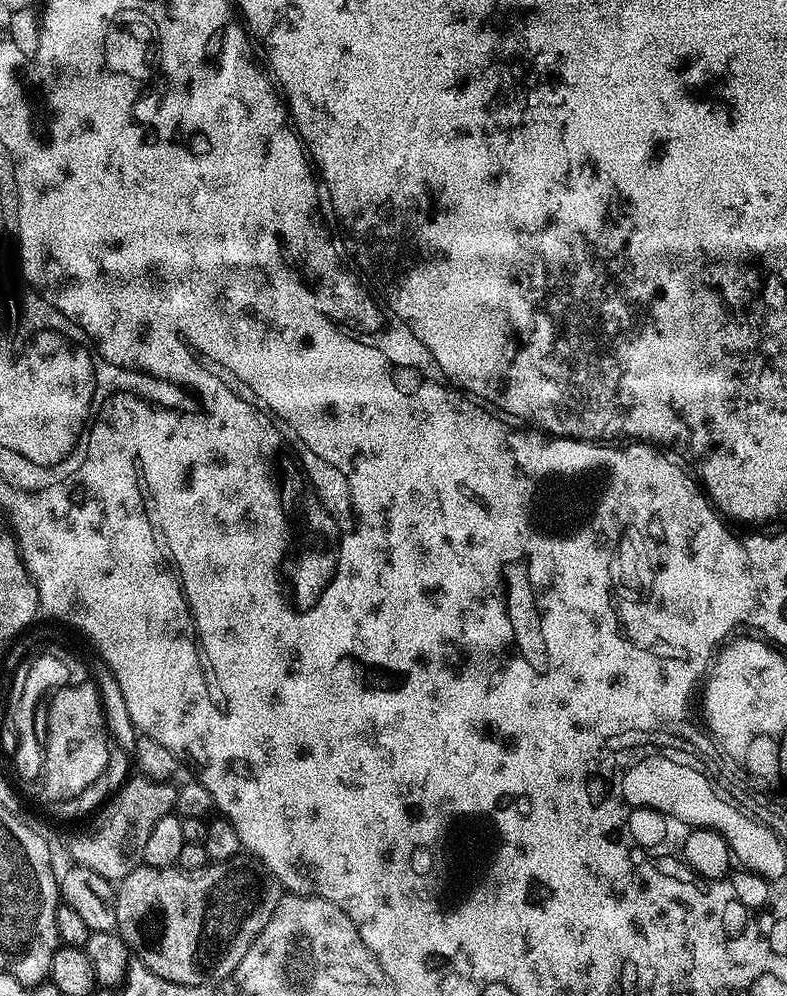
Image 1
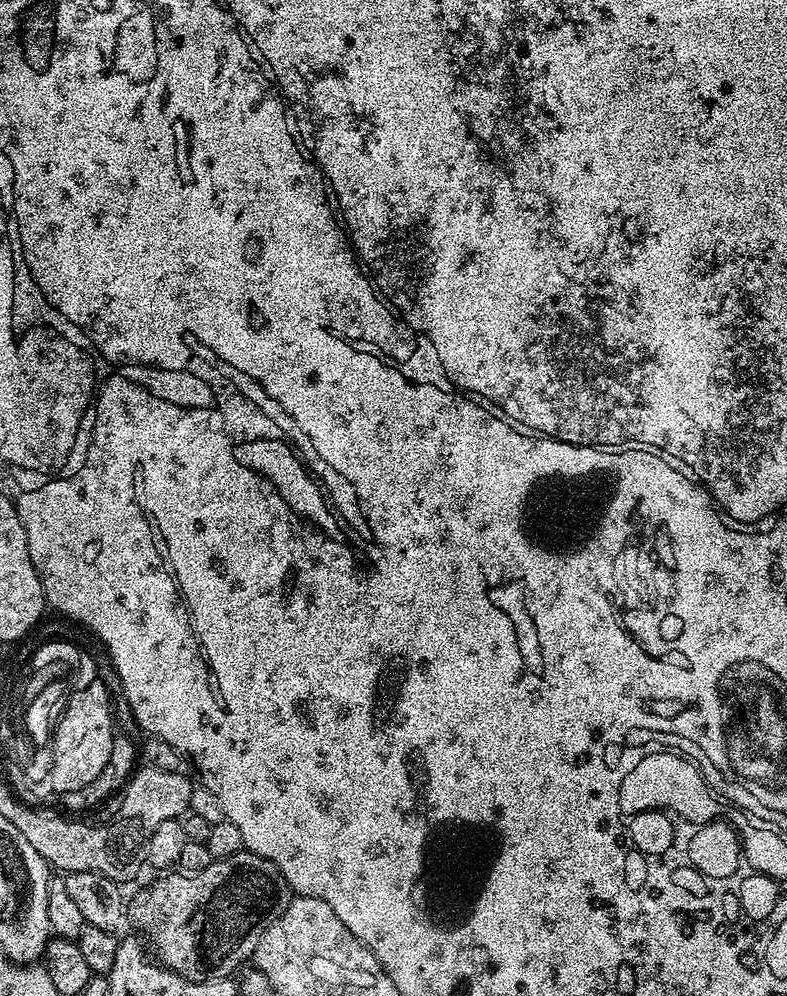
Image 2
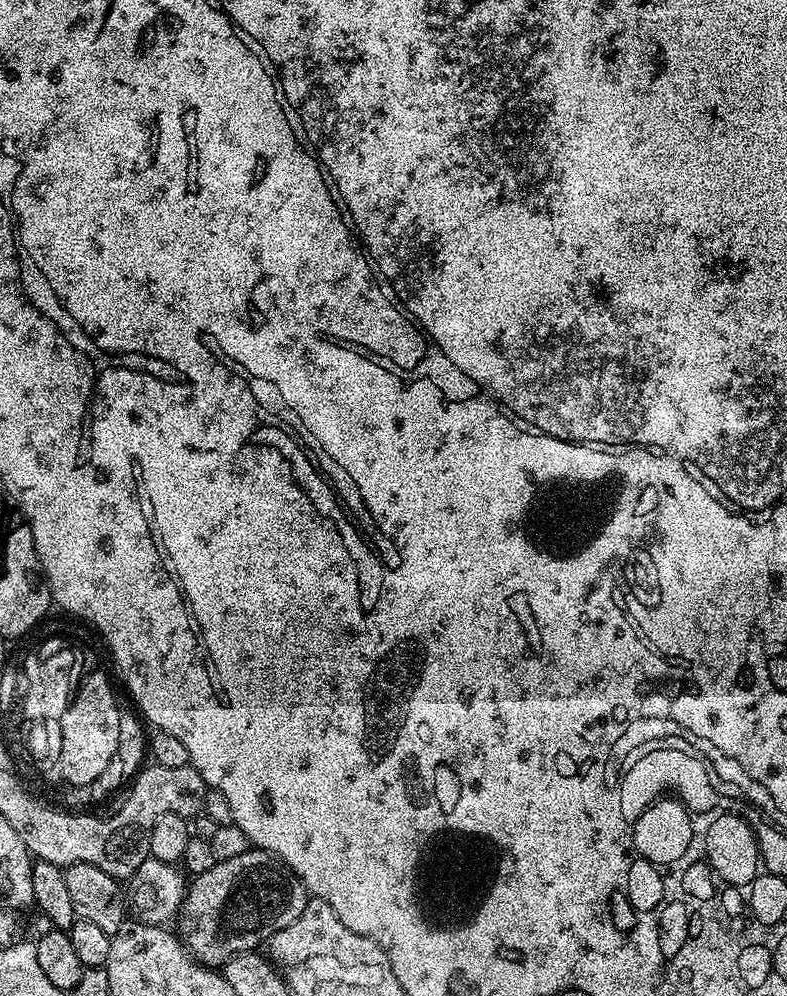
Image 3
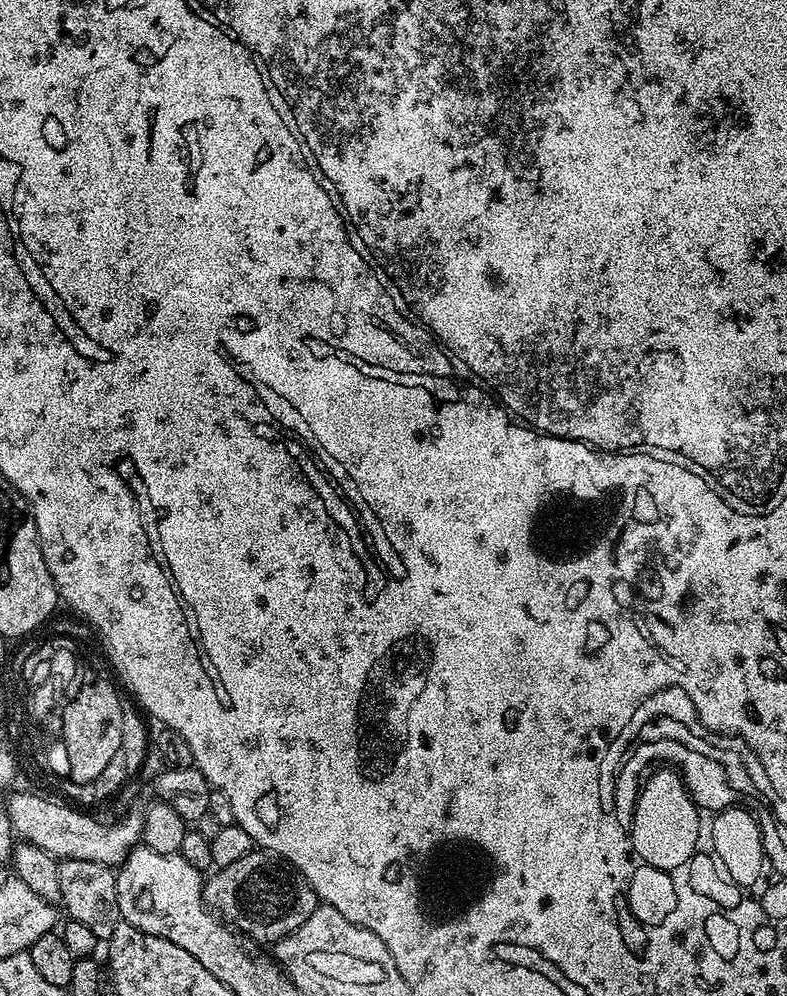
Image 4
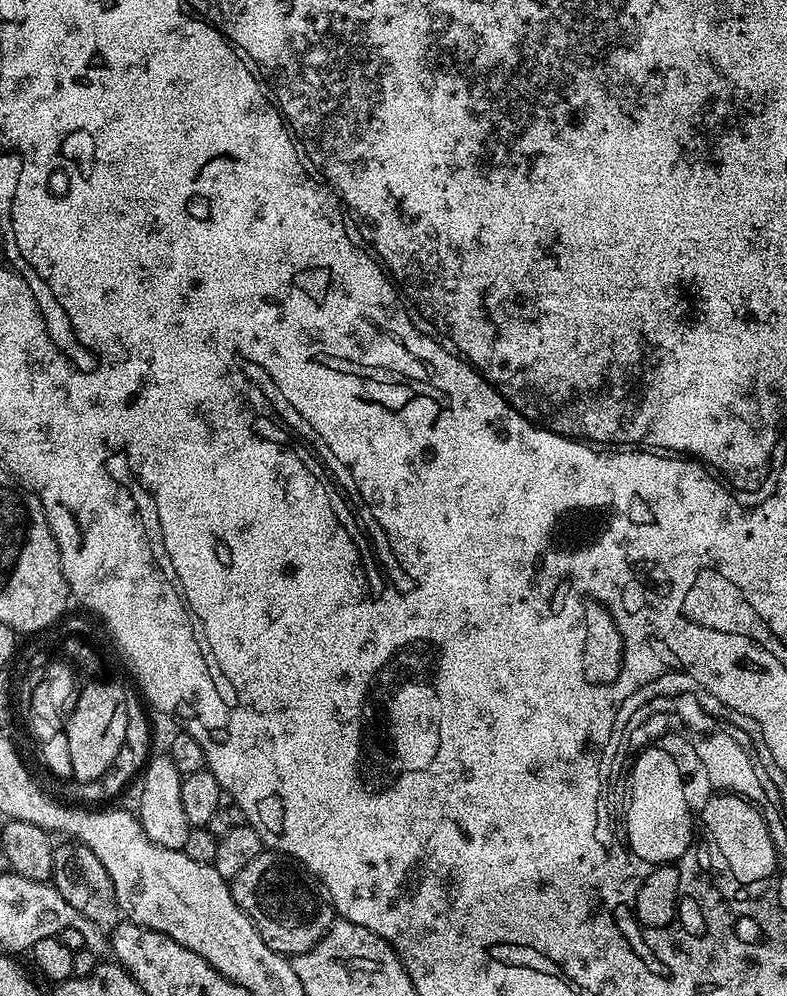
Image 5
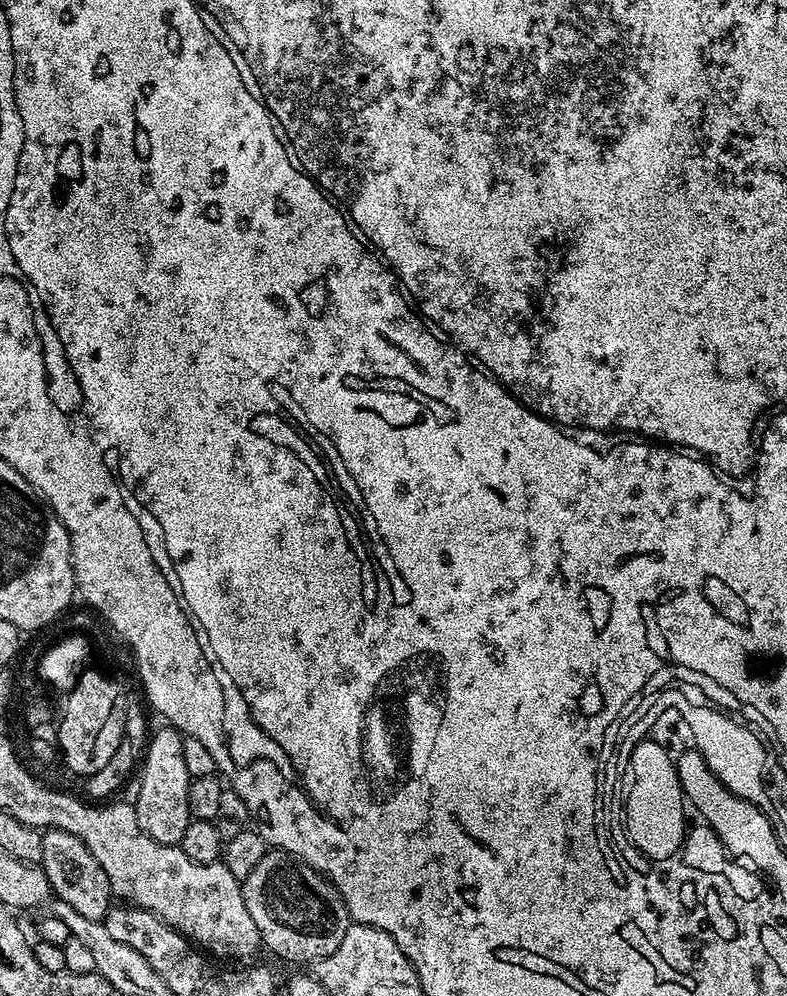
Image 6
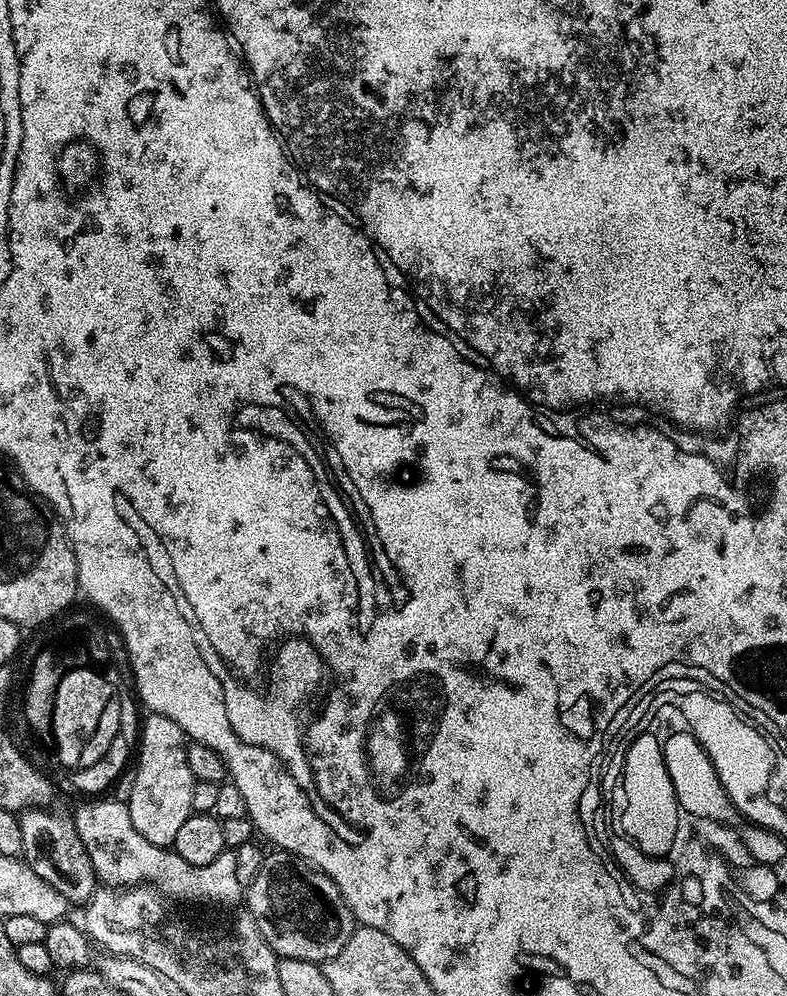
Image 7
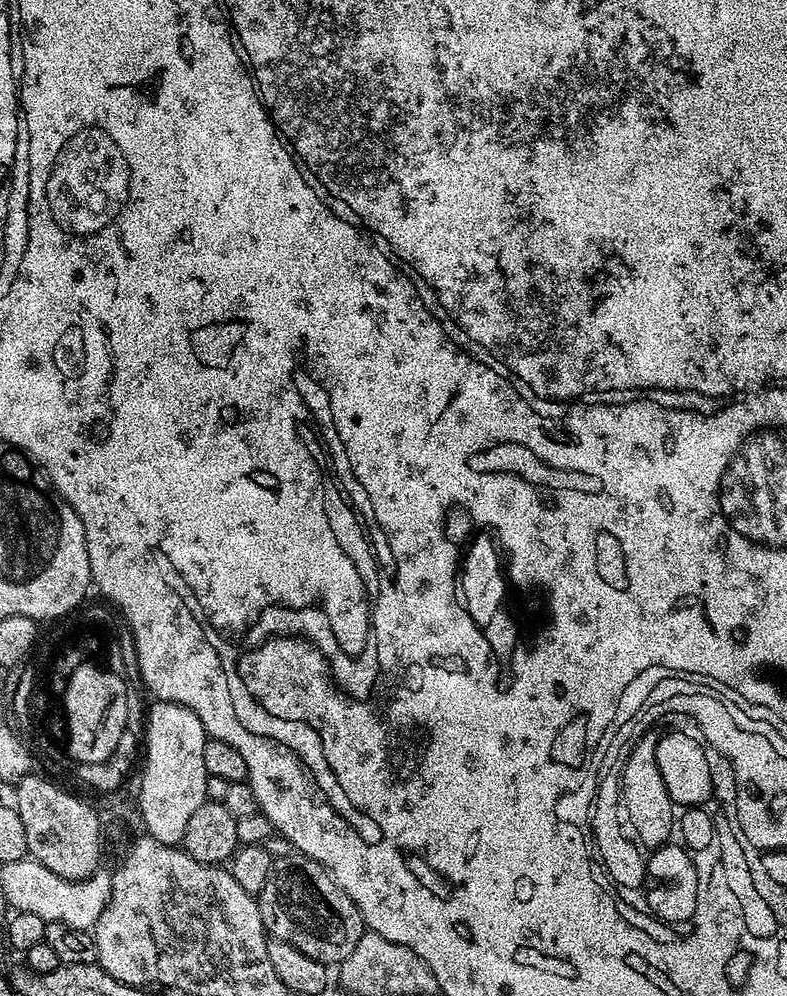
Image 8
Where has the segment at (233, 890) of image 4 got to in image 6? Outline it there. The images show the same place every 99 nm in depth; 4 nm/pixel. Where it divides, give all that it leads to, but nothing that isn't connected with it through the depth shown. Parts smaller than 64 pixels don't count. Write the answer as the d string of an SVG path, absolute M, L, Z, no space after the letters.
M270 850L254 866L250 878L242 881L244 890L244 901L246 910L250 910L250 918L254 918L254 926L258 926L261 945L269 948L280 960L289 960L292 966L308 966L313 962L321 960L323 956L334 954L346 938L346 930L350 923L348 907L344 904L340 893L332 885L331 880L325 878L321 873L315 872L309 864L299 864L296 857L283 850Z

